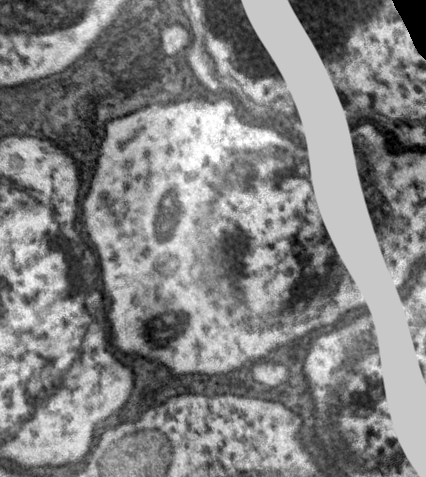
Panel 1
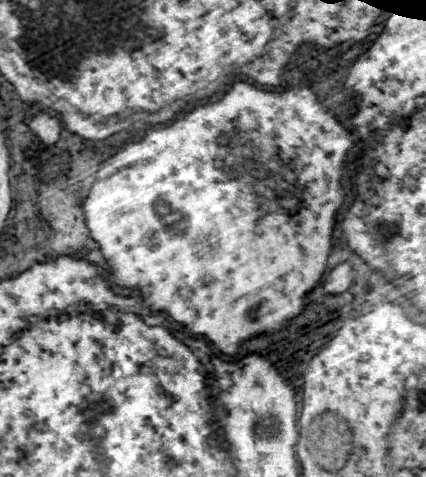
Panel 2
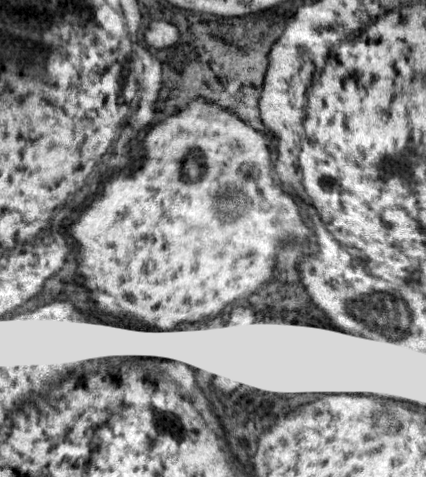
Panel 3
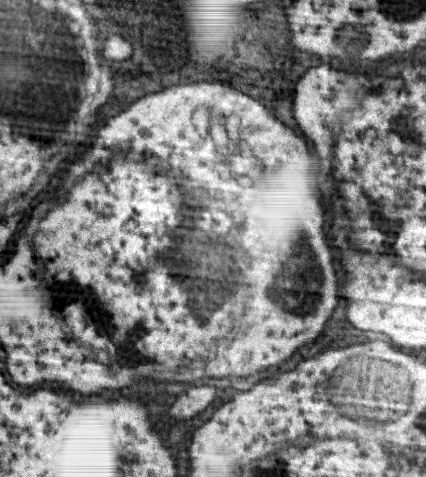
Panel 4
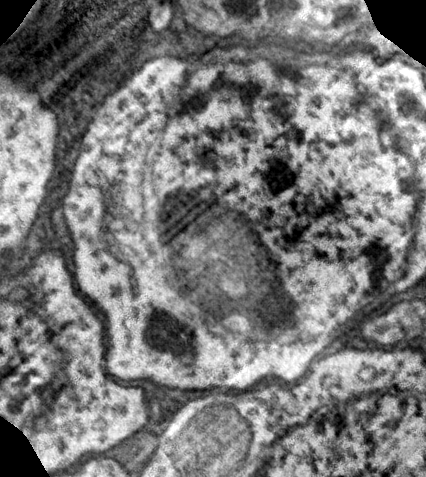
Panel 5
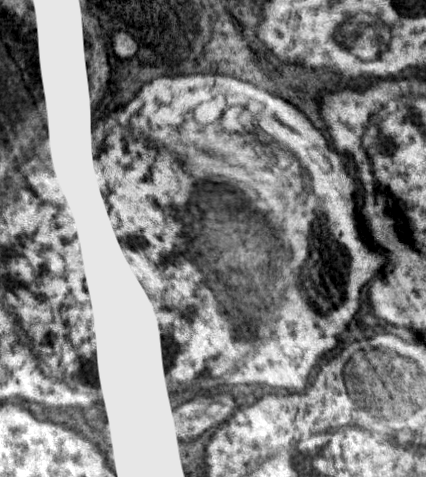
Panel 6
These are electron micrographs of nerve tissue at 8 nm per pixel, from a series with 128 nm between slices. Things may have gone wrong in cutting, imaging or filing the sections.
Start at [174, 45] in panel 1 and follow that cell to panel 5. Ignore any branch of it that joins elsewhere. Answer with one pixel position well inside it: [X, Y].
[161, 12]

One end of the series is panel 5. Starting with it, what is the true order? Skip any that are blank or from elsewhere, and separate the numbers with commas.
5, 6, 4, 1, 2, 3

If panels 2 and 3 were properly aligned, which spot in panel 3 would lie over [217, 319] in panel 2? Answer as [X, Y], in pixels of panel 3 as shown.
[294, 233]

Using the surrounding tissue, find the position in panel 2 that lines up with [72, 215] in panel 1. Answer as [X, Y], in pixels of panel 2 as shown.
[104, 309]

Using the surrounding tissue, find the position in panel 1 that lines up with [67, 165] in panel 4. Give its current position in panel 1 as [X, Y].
[281, 110]

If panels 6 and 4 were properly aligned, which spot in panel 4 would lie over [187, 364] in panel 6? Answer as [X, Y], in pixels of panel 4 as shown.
[154, 368]

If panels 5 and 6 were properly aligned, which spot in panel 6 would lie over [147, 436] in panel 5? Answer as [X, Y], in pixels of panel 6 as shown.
[416, 326]

